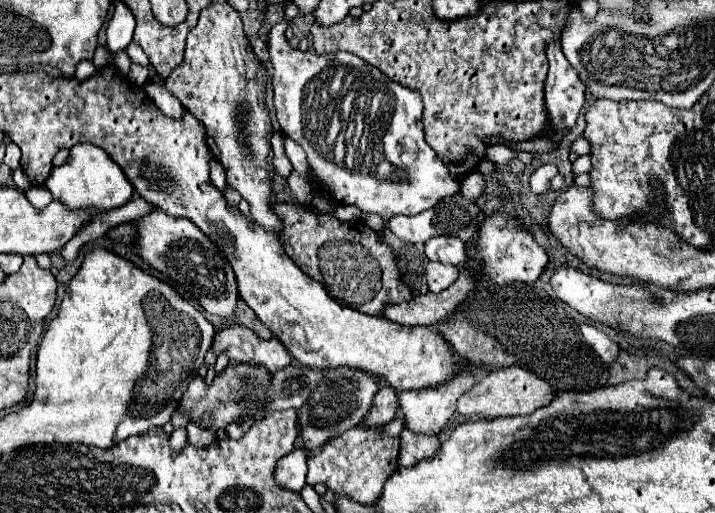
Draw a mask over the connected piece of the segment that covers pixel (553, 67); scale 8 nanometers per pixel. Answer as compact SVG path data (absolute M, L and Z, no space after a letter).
M550 43L546 57L550 63L546 79L546 109L552 127L544 135L550 137L560 129L574 127L578 113L586 103L586 85L578 79L574 67L570 67L560 43Z

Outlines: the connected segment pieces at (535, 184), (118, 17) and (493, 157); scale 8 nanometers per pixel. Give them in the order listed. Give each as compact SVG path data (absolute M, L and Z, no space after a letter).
M540 165L536 171L534 171L534 175L530 177L530 189L534 191L534 193L546 193L548 189L550 189L550 179L554 179L558 175L558 169L556 169L556 165Z
M116 3L116 11L106 29L108 49L112 53L124 51L126 45L132 41L132 35L134 35L134 15L130 13L130 9L126 9L124 3Z
M501 144L488 147L486 152L486 159L494 162L497 165L507 163L515 156L516 153L514 151Z

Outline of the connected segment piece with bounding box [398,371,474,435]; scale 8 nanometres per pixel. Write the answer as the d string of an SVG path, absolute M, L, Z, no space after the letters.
M462 373L438 389L402 391L398 395L398 411L404 417L404 427L412 433L438 435L456 411L454 403L474 385L472 373Z

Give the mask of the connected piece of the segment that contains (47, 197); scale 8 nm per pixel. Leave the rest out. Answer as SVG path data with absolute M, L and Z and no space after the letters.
M42 185L28 189L28 191L26 191L26 197L28 197L30 205L32 205L32 207L36 207L36 209L44 209L44 207L52 201L52 195L50 195L50 193L48 193L48 189L46 189L46 187L42 187Z

